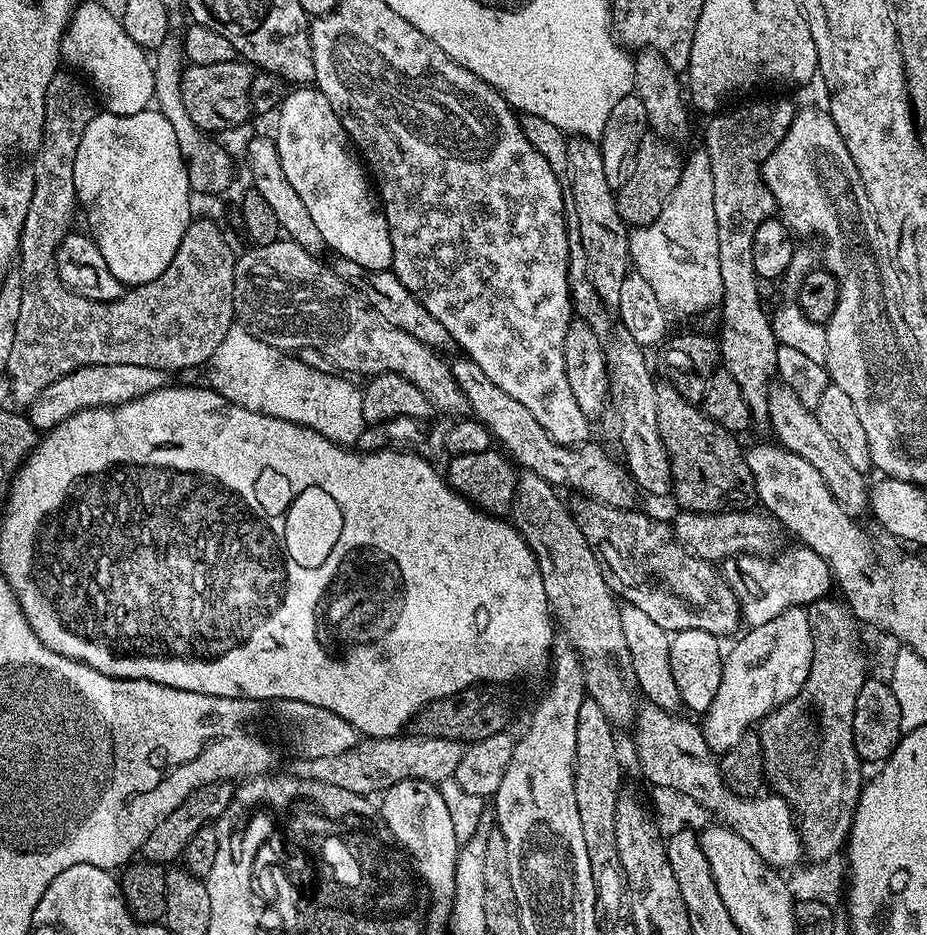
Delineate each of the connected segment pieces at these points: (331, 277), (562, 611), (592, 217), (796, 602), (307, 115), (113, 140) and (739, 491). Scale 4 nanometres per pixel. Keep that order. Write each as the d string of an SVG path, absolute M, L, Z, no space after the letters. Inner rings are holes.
M277 238L271 244L258 244L249 249L249 252L239 253L234 270L234 317L239 327L247 330L251 336L285 350L313 348L333 364L329 364L333 369L344 374L357 372L363 378L383 372L402 374L402 378L414 382L414 386L418 386L418 390L430 398L437 413L464 414L469 411L468 399L464 397L460 383L452 376L449 363L439 357L441 355L437 349L426 347L418 342L418 338L410 338L410 334L406 334L406 330L398 330L398 326L390 326L390 322L386 322L378 310L367 304L354 286L346 286L346 282L342 282L342 278L338 278L327 263L316 260L320 258L287 238Z
M525 471L517 479L510 513L511 523L530 546L546 586L548 606L564 627L567 641L575 648L584 667L584 690L587 699L602 706L602 714L617 729L633 723L638 711L638 687L630 649L622 635L620 604L613 595L610 581L596 557L596 552L578 530L569 505L560 501L561 493L546 478Z
M588 138L573 139L568 145L568 161L570 170L566 174L566 196L570 201L571 215L578 222L578 234L582 234L582 246L590 262L590 278L602 302L615 310L622 291L622 278L626 278L630 271L630 228L620 217L617 193L610 182L606 182L599 147Z
M807 546L788 548L777 554L773 560L764 554L741 554L735 559L723 561L724 581L732 587L736 601L740 603L740 615L748 628L757 628L770 618L778 618L791 608L812 604L827 597L834 588L832 565L824 557Z
M315 86L297 87L295 90L289 91L288 95L285 96L278 111L275 113L274 119L276 119L274 139L276 149L278 150L278 158L282 162L282 174L286 174L290 186L294 186L295 192L298 193L298 198L302 198L302 203L306 206L306 211L310 213L310 218L314 221L314 226L318 226L318 234L320 235L323 247L325 249L333 248L333 253L336 256L350 258L350 262L358 262L358 266L366 266L366 270L389 271L392 266L392 243L390 242L390 230L384 217L383 207L378 203L378 196L374 191L373 181L370 179L361 157L354 151L353 145L348 139L348 131L342 126L338 114L334 114L334 106L330 106L330 98L326 98L326 94L322 94L319 88Z
M107 110L97 111L90 126L86 126L86 130L82 134L82 142L78 142L78 155L74 157L74 186L79 207L84 207L84 212L88 215L89 229L87 228L87 231L91 235L92 241L98 246L98 250L102 250L102 258L106 258L106 266L110 266L114 278L118 278L118 282L122 282L126 286L154 282L154 278L158 278L158 274L162 274L162 270L166 270L166 266L170 266L170 258L174 258L174 254L178 254L182 234L186 234L189 224L194 219L194 213L192 213L194 193L188 181L188 168L184 164L182 150L178 150L178 138L174 134L174 126L170 126L170 122L166 122L166 118L158 110L143 110L138 114L126 114L125 116L119 116Z
M667 382L657 383L658 394L658 432L668 451L672 463L671 495L676 495L679 507L686 512L734 512L749 507L756 494L754 474L750 474L750 466L744 457L745 449L735 435L726 431L718 422L714 422L704 413L699 403L682 398L678 390Z

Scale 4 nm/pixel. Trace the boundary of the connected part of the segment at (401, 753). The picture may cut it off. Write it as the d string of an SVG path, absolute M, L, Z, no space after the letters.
M408 735L387 736L384 740L364 738L352 751L340 756L297 759L295 775L309 782L337 784L340 788L361 794L383 793L399 780L425 780L439 786L443 780L455 777L458 762L462 762L465 741Z

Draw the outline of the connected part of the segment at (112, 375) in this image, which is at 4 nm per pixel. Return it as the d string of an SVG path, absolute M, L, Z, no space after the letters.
M99 364L98 366L82 366L62 378L58 378L34 403L27 405L28 420L38 430L57 428L66 418L75 412L87 408L110 408L125 404L142 394L150 394L154 390L165 387L169 383L169 373L154 370L150 366L122 366L121 364Z

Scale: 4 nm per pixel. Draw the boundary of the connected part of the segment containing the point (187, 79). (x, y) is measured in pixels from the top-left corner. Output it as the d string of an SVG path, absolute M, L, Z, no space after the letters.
M239 59L214 62L214 66L188 64L180 74L182 106L186 106L186 114L190 114L190 119L209 134L220 134L226 128L247 125L248 116L253 115L250 102L253 75L253 69Z

